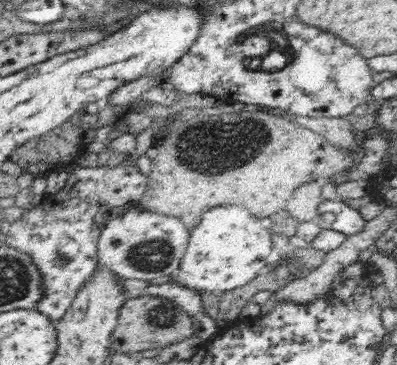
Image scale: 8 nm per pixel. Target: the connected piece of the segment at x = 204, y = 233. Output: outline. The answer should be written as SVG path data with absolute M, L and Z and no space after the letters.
M228 205L214 207L202 215L202 221L192 229L188 249L184 252L177 269L180 284L202 292L223 293L242 287L258 275L262 267L274 258L271 231L262 227L260 219L252 217L244 207Z

